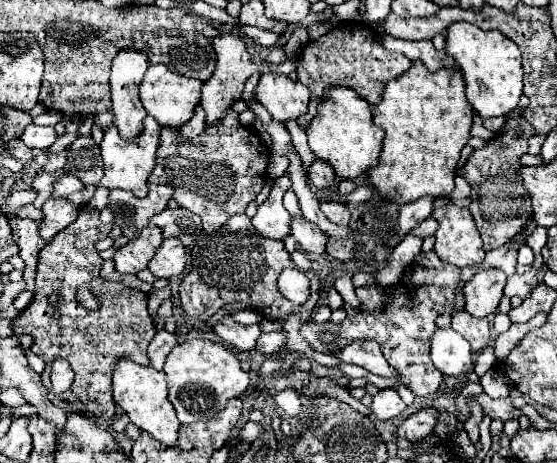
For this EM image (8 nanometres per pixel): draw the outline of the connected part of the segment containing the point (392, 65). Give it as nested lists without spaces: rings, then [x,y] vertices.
[[[345,21],[339,23],[339,27],[333,27],[323,37],[311,41],[305,45],[303,53],[297,59],[297,79],[309,87],[311,101],[307,107],[307,113],[299,117],[299,125],[307,127],[309,121],[317,115],[317,103],[321,101],[323,89],[331,85],[345,85],[355,89],[369,105],[379,105],[379,99],[383,95],[383,87],[391,81],[403,75],[411,67],[411,59],[407,59],[401,53],[387,51],[383,43],[379,43],[379,35],[373,27],[369,27],[363,21]]]

